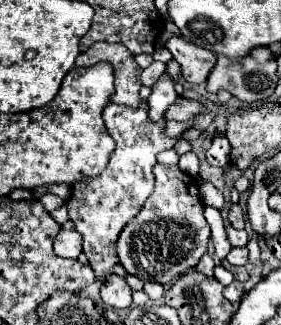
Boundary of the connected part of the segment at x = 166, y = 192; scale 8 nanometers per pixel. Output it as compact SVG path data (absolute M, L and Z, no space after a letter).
M176 165L154 167L156 187L146 199L142 211L126 225L118 239L118 257L122 267L142 281L170 283L184 271L198 265L208 249L210 227L204 219L204 205L198 195L196 179L182 173Z

